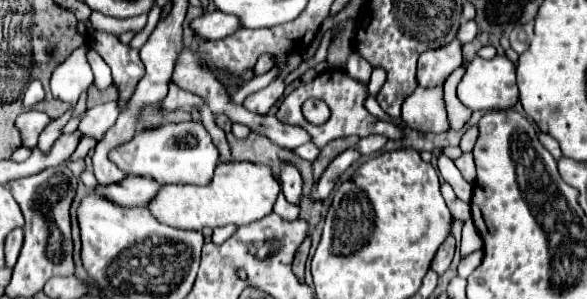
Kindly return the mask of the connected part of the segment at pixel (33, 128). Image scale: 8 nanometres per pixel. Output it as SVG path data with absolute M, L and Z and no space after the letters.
M22 97L26 110L16 119L16 129L20 131L20 137L24 145L36 147L40 131L52 121L47 114L33 109L34 103L38 103L42 97Z

